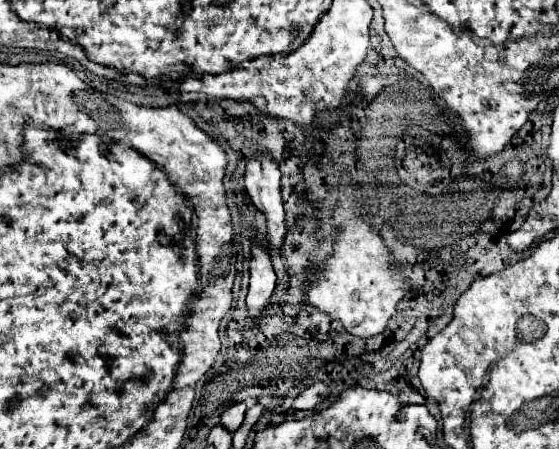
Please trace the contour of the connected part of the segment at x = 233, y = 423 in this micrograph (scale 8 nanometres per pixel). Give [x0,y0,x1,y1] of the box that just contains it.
[221,402,247,432]

